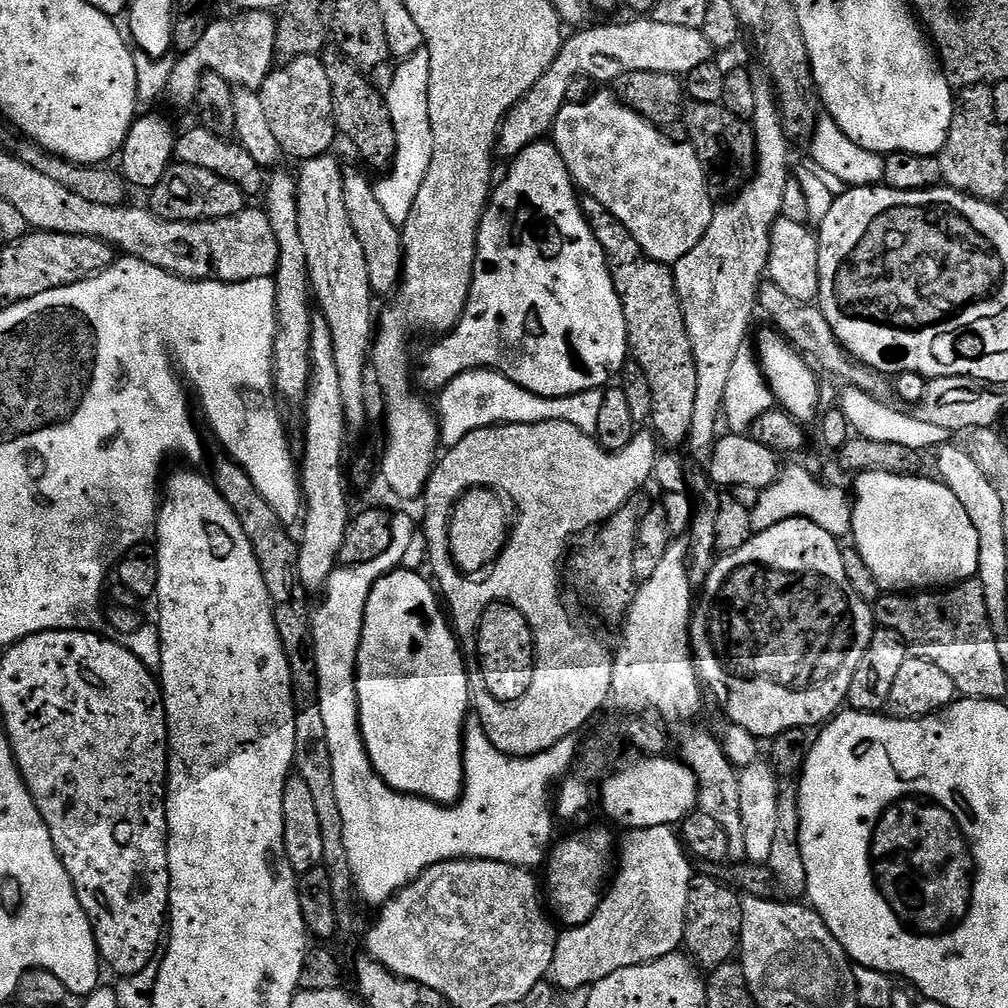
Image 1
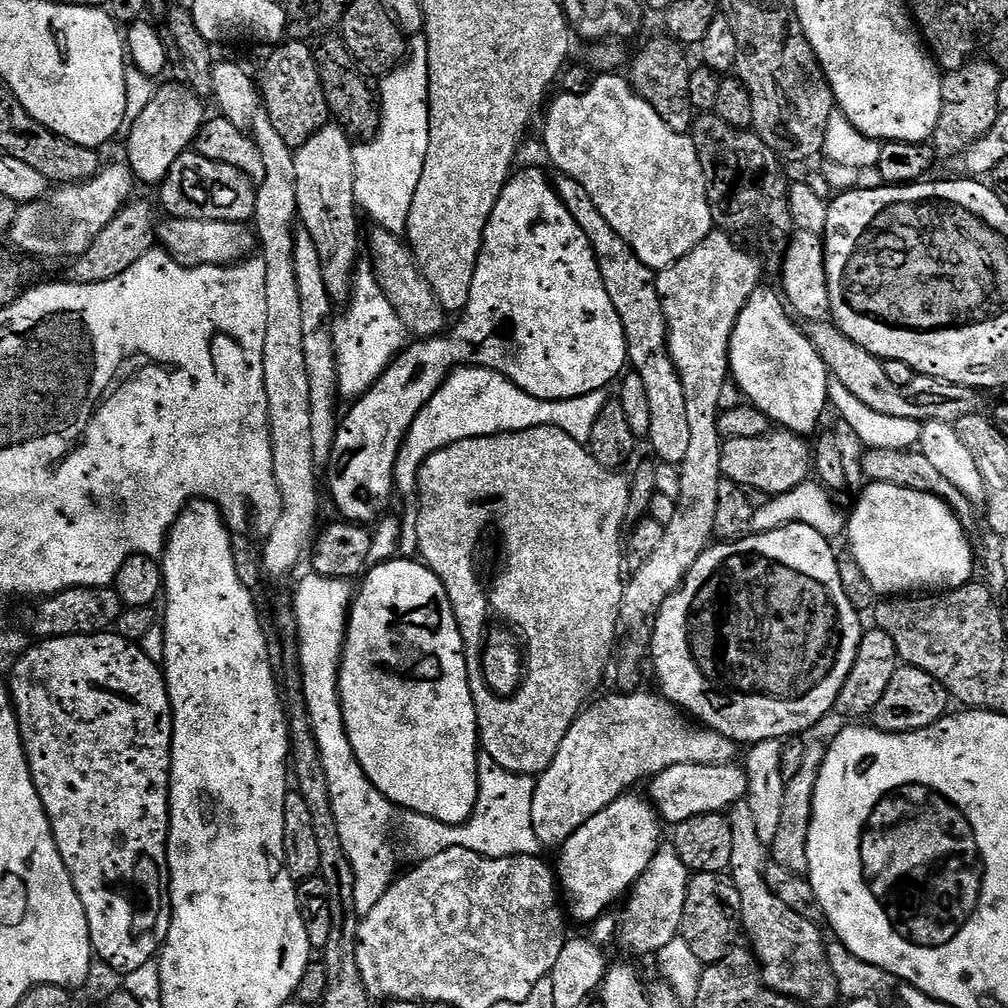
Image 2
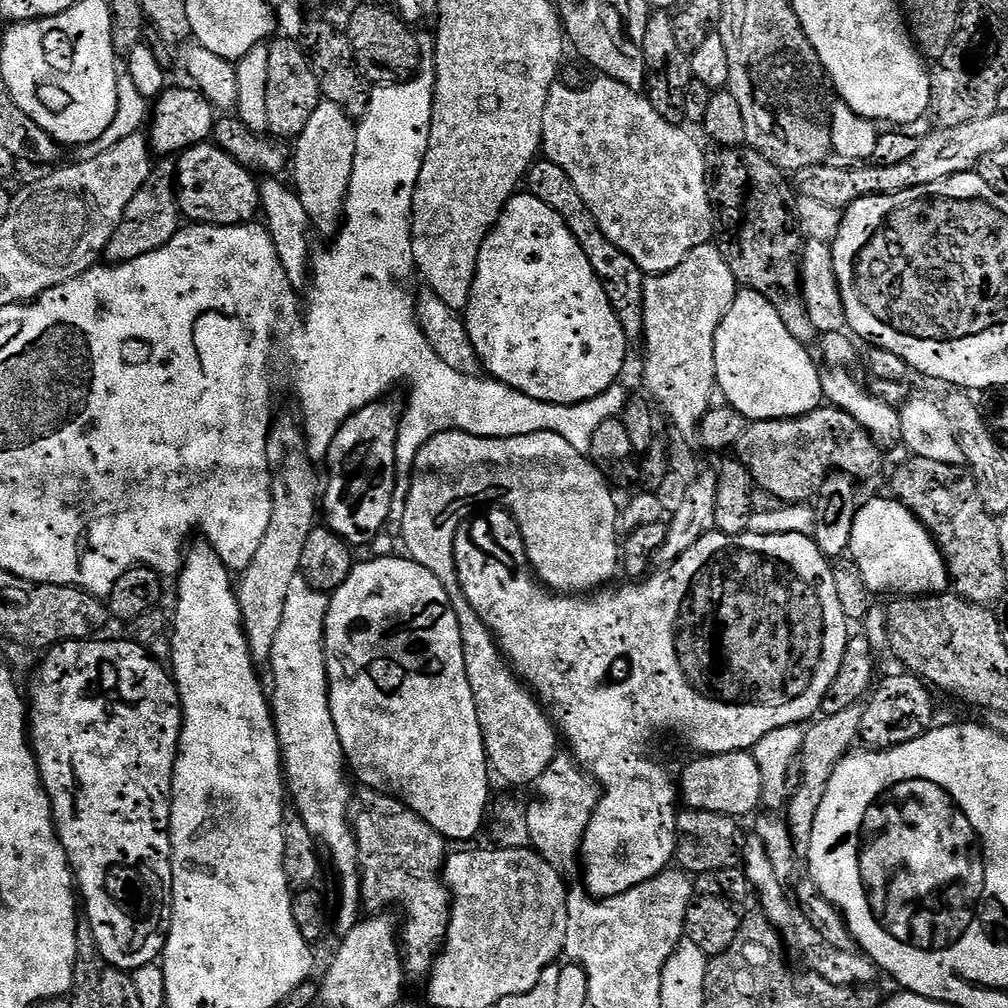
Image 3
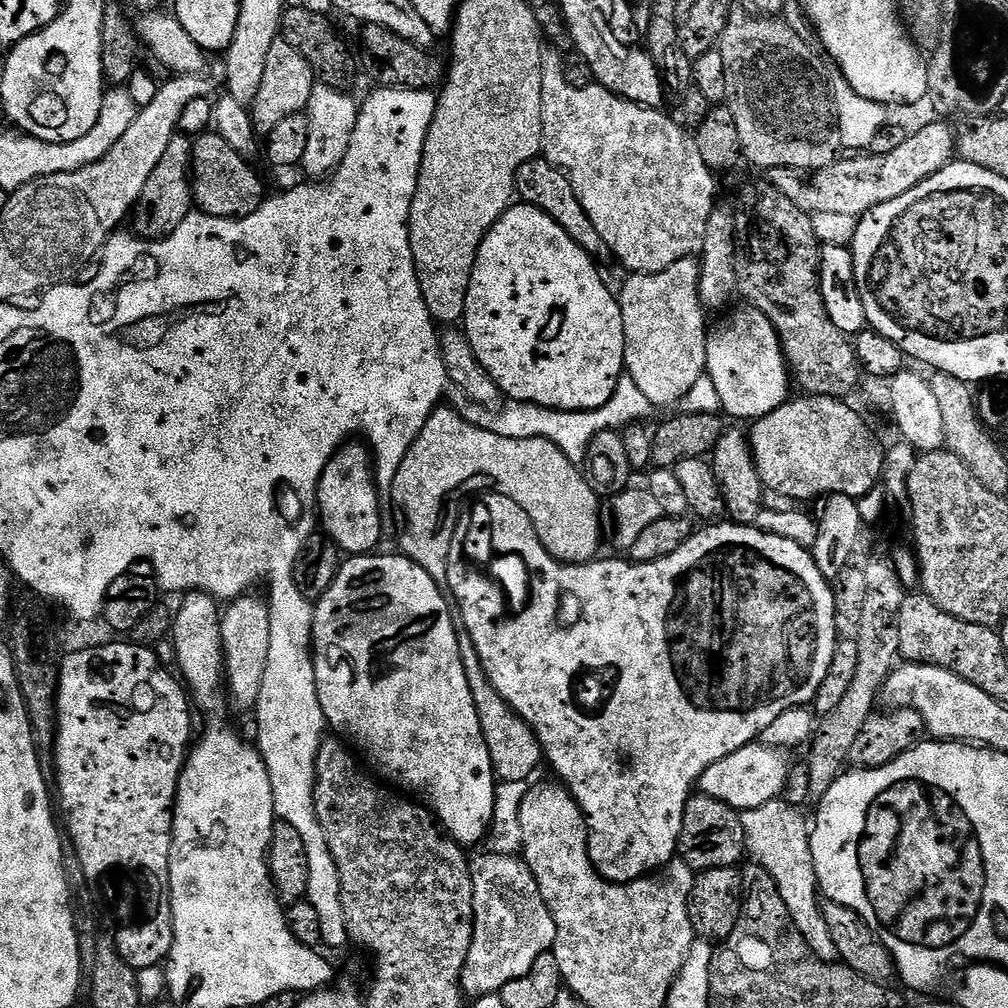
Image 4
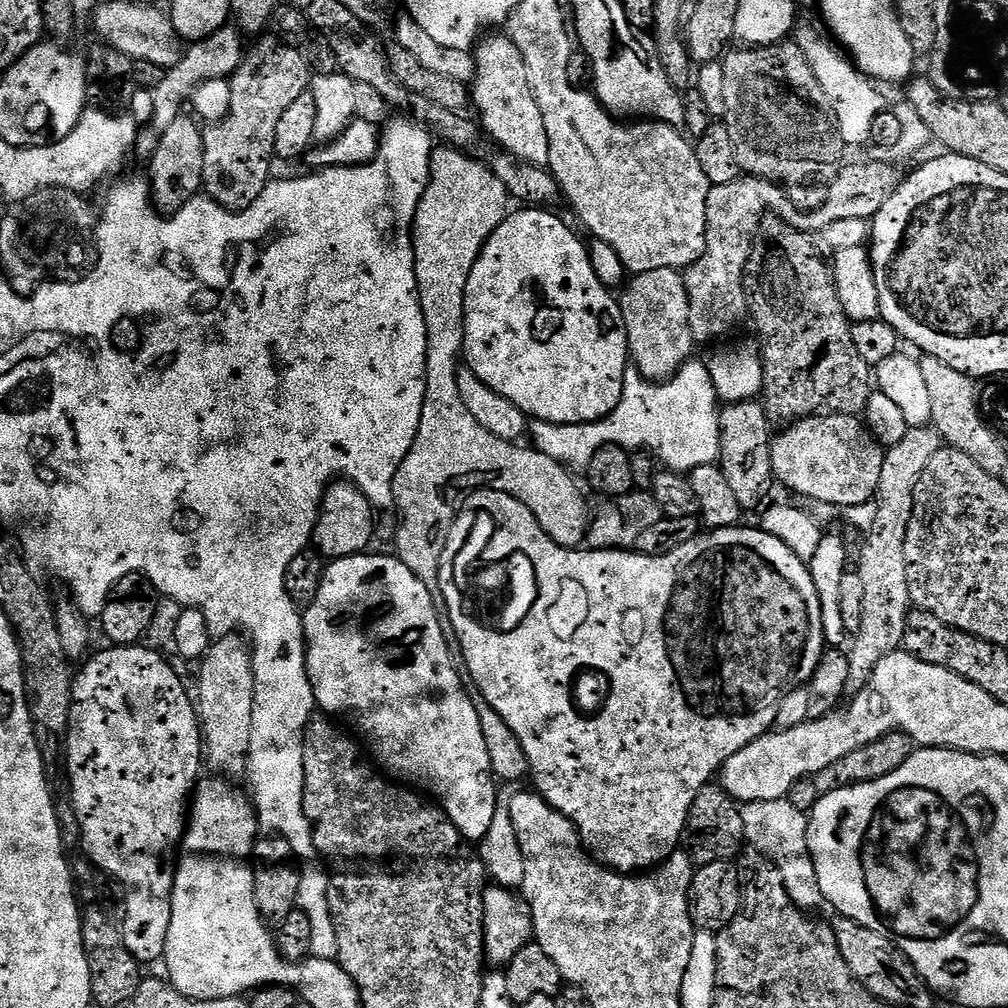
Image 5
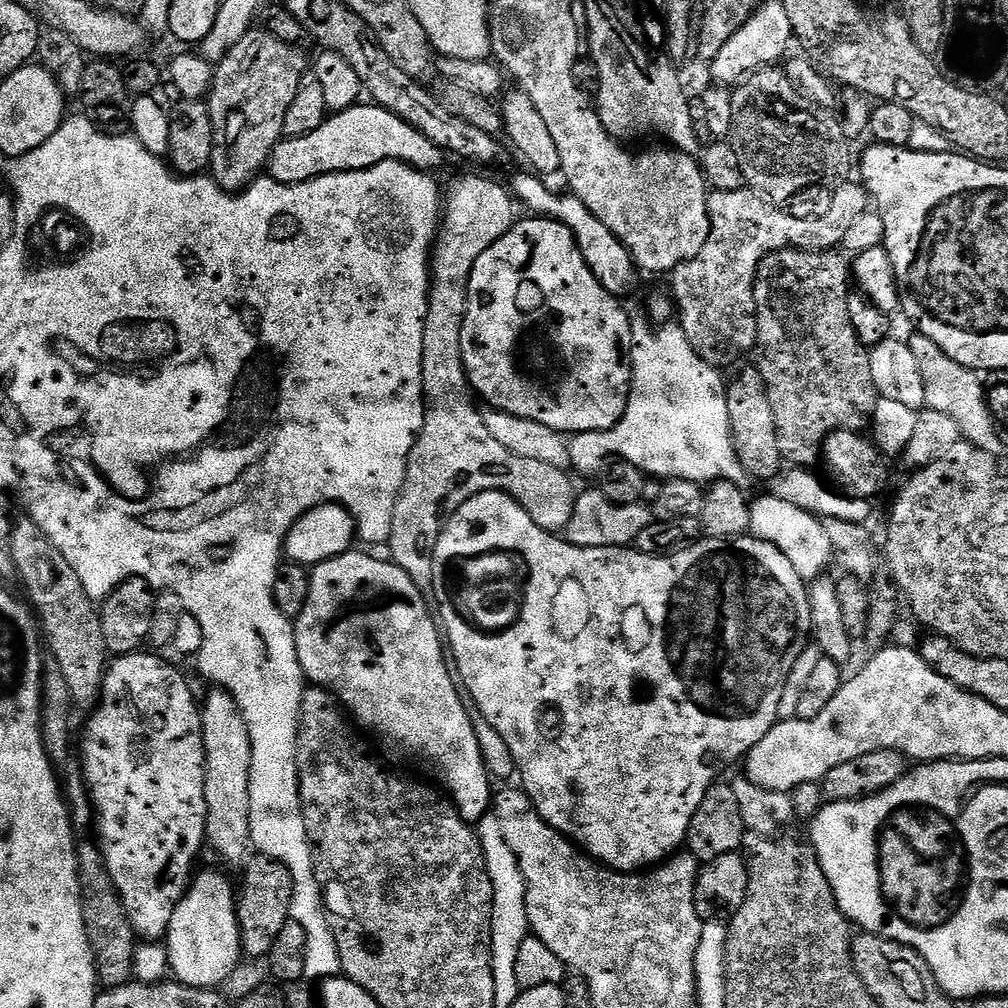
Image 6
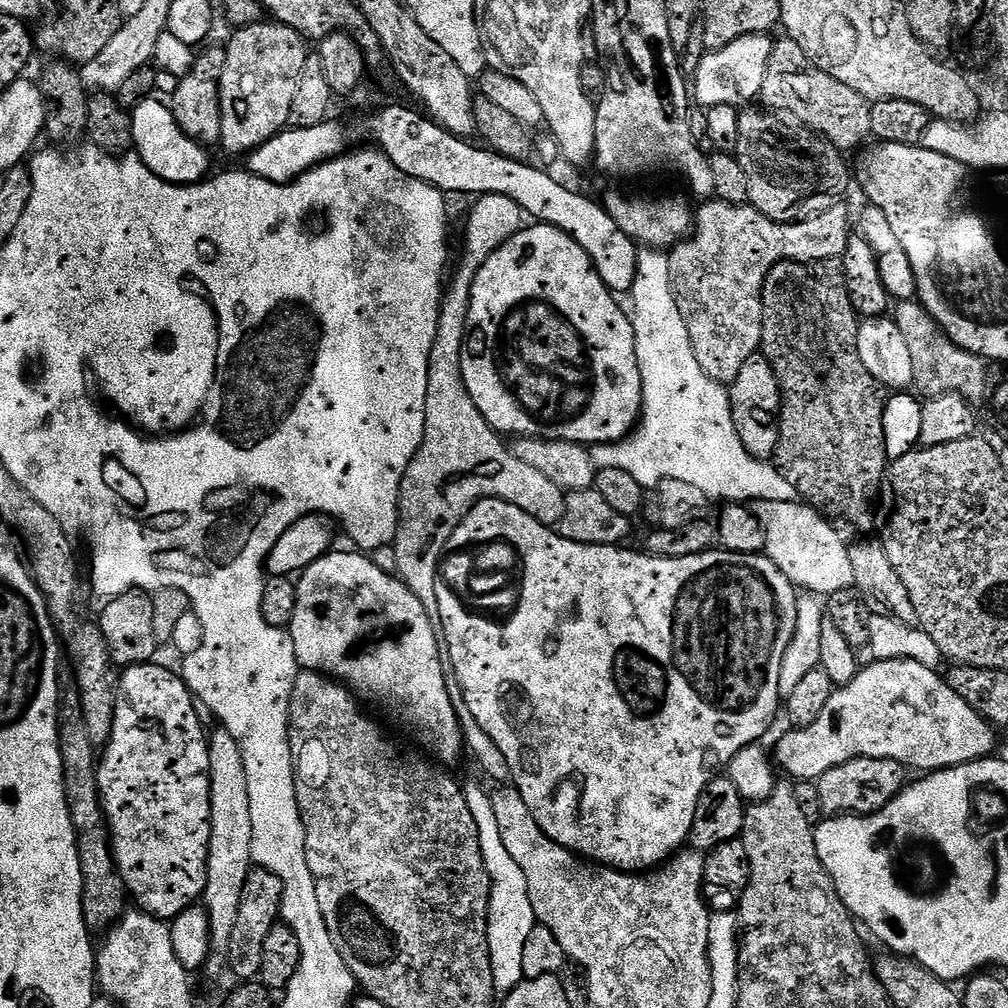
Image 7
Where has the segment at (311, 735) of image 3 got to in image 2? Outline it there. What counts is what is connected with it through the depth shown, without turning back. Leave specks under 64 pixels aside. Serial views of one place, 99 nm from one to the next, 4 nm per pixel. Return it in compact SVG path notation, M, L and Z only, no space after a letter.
M308 574L308 577L296 588L296 600L291 601L295 613L295 639L300 640L298 653L298 669L303 689L305 710L308 721L312 724L312 734L319 752L319 759L325 774L325 782L332 804L334 822L338 822L338 834L342 838L342 846L346 850L346 858L350 858L350 866L354 870L354 906L357 917L370 914L374 906L378 906L378 898L386 894L386 890L397 879L396 848L392 845L392 827L396 824L398 809L374 788L366 778L356 755L352 753L350 738L346 734L346 726L342 718L340 705L340 656L344 652L344 633L348 630L348 609L352 607L354 588L348 580L329 580L326 576Z

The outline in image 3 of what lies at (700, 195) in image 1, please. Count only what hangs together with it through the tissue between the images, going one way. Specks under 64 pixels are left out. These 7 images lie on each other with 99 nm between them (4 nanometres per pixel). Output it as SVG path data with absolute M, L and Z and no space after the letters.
M607 78L593 79L587 88L577 92L557 82L552 85L546 102L546 114L542 118L543 155L570 174L570 182L582 194L582 202L594 214L594 222L598 222L602 234L646 274L674 270L690 250L709 243L714 236L706 152L687 130L680 124L666 122L654 110L647 95Z

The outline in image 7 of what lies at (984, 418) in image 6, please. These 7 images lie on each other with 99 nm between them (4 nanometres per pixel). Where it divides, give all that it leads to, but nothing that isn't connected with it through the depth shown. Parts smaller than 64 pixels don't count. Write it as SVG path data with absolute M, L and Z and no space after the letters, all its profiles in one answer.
M899 301L894 308L894 319L898 330L902 330L902 338L906 338L906 347L910 350L910 362L914 362L912 383L921 397L945 396L948 392L955 392L964 400L977 402L976 400L982 399L983 396L985 399L989 395L989 365L984 357L959 348L919 302Z

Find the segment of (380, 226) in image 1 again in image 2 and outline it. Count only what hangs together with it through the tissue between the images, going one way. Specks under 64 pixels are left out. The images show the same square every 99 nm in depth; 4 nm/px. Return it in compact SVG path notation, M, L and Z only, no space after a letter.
M373 227L371 231L368 238L366 236L366 248L368 244L368 252L372 255L370 267L376 275L378 286L382 286L382 294L386 294L390 306L394 306L394 314L398 314L405 333L412 338L441 335L445 331L445 310L438 302L430 282L420 275L420 267L416 265L412 249L395 232L378 227Z

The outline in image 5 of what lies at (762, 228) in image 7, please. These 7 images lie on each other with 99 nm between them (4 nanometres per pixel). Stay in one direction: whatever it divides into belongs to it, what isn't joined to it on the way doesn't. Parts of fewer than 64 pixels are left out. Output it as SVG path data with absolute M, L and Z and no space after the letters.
M844 164L835 176L831 177L828 188L828 201L821 208L816 208L813 212L796 212L792 205L792 200L787 196L785 189L774 180L763 180L761 176L741 175L739 180L730 182L726 186L711 185L706 198L706 246L704 252L690 265L683 273L686 294L690 302L690 330L693 341L716 340L719 336L724 336L727 332L732 332L749 315L748 295L744 289L744 271L750 258L752 241L756 238L756 232L760 228L760 221L765 214L780 217L787 220L794 227L802 229L804 232L823 233L832 223L845 221L846 218L856 218L871 221L873 216L882 210L886 198L900 183L901 173L896 173L897 169L890 164L870 164L870 165L848 165Z

